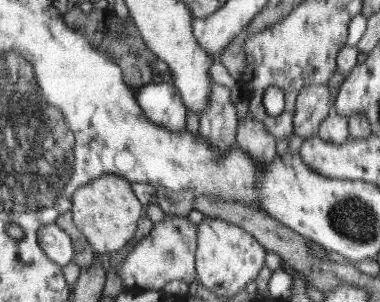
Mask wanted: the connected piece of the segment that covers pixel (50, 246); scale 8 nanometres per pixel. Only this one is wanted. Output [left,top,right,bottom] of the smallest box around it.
[39,225,75,266]

